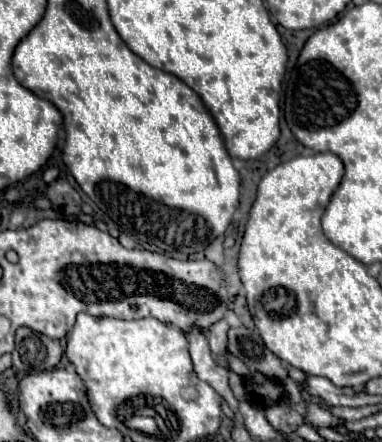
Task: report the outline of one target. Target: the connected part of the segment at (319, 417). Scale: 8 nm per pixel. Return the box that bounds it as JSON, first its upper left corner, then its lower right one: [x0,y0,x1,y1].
[306,402,338,426]

